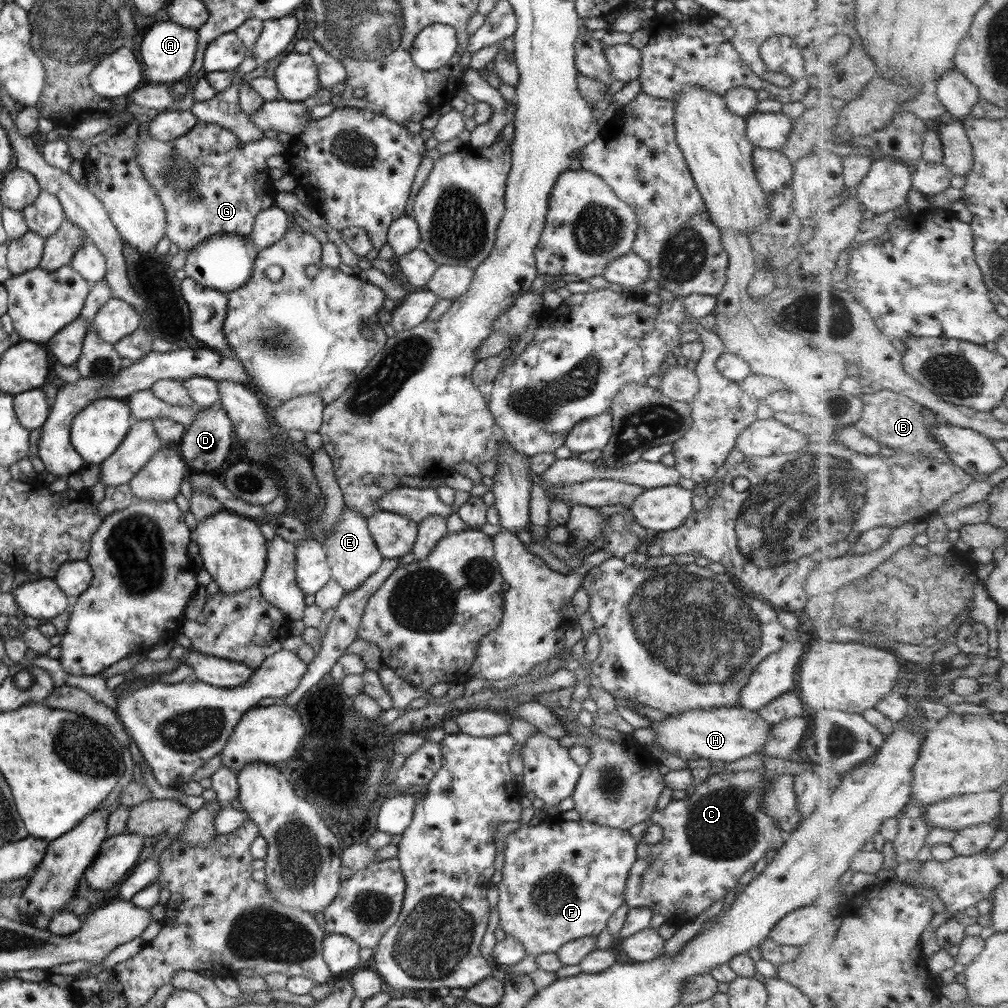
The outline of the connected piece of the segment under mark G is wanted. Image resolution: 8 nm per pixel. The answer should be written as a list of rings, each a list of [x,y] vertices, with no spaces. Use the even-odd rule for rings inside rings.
[[[197,122],[193,127],[173,141],[157,141],[148,136],[145,141],[135,141],[135,162],[143,178],[153,187],[165,212],[166,236],[179,250],[188,251],[213,235],[249,235],[254,217],[275,205],[276,190],[273,188],[266,161],[271,156],[283,154],[278,140],[261,136],[258,140],[240,143],[233,133],[219,127],[218,124]]]

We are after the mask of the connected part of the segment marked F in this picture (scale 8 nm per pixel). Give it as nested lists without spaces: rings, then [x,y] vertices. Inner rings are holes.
[[[553,816],[549,820],[541,820],[535,826],[525,824],[529,820],[521,818],[521,826],[515,831],[511,831],[505,836],[504,863],[501,869],[501,879],[496,884],[499,901],[497,902],[498,925],[504,932],[504,936],[514,938],[521,943],[523,950],[527,955],[539,956],[545,953],[555,953],[562,944],[567,944],[571,940],[581,937],[596,937],[603,929],[606,928],[607,919],[623,904],[624,888],[630,868],[636,859],[636,840],[629,836],[627,831],[619,828],[609,828],[589,822],[588,820],[578,819],[577,821],[565,821],[561,816]]]

